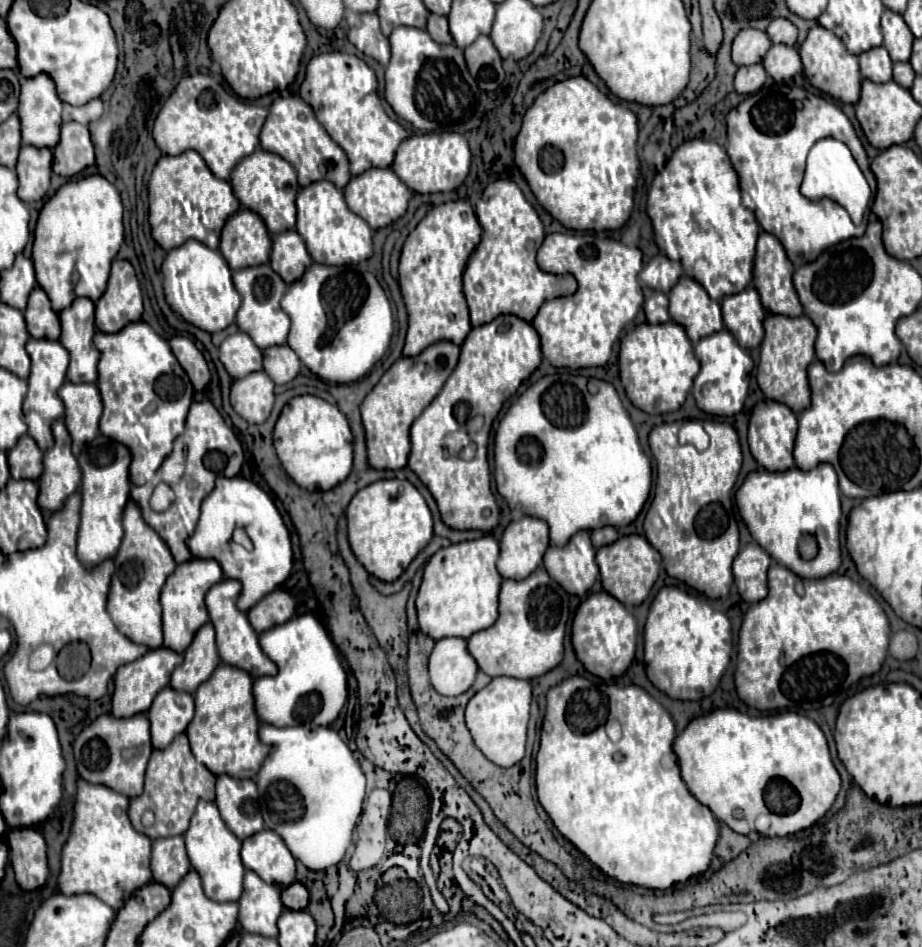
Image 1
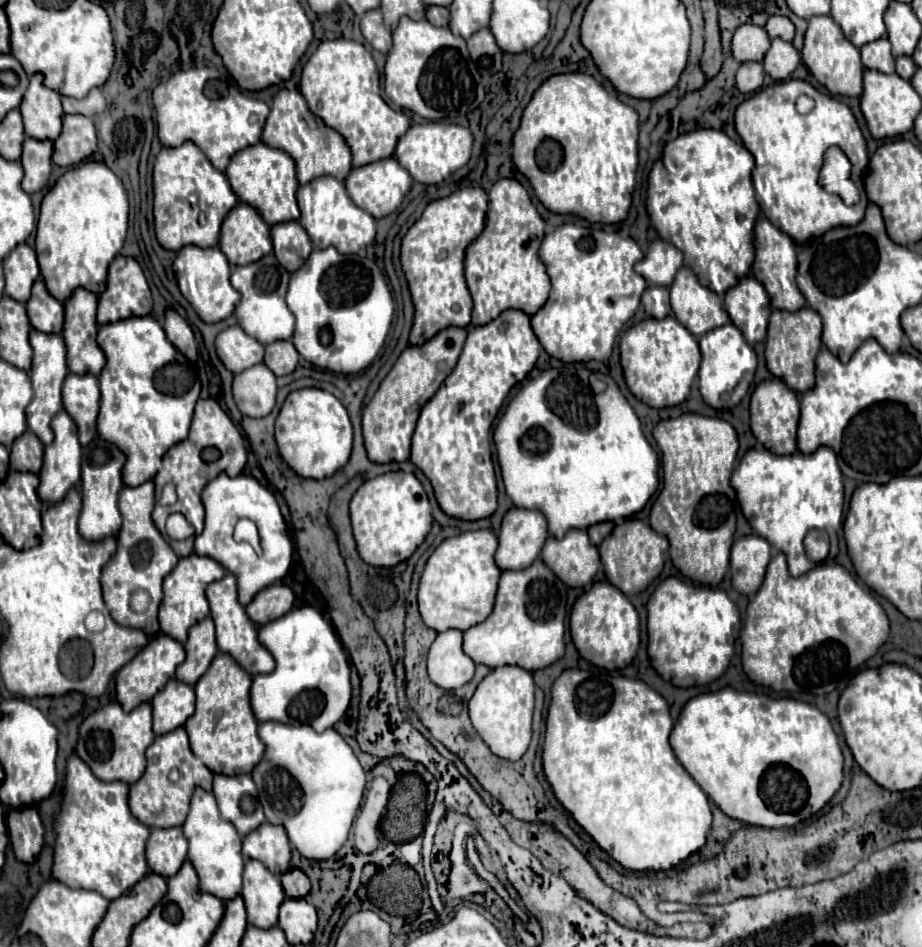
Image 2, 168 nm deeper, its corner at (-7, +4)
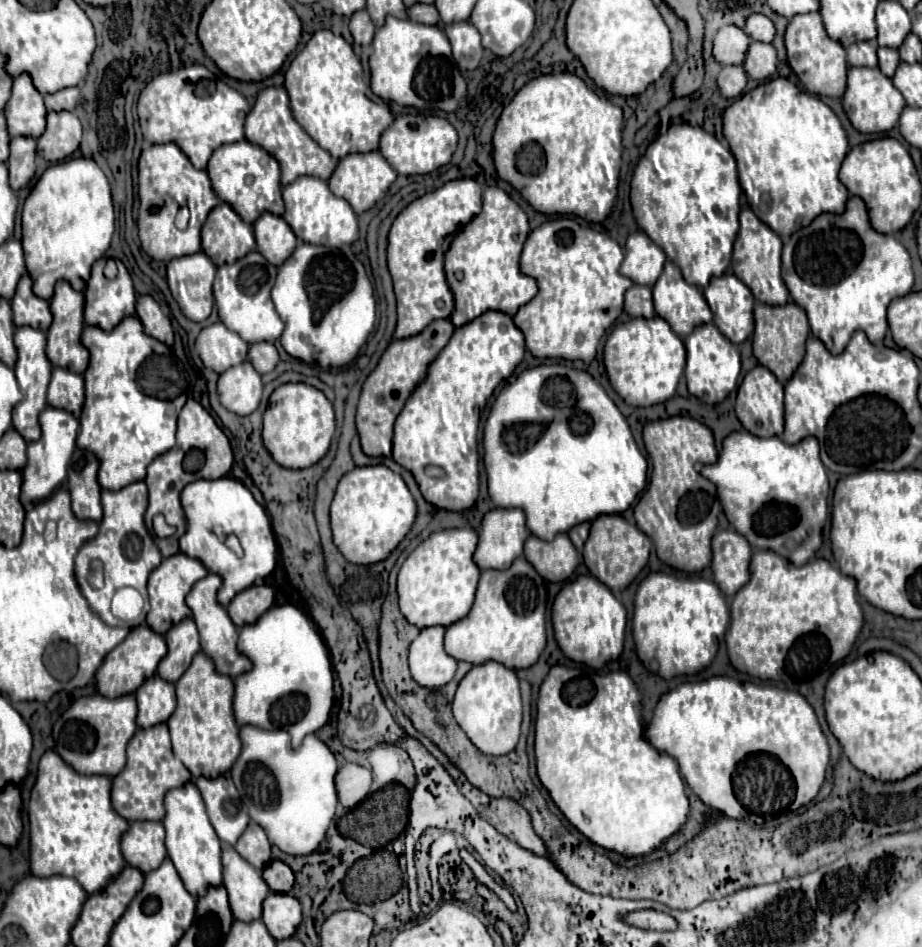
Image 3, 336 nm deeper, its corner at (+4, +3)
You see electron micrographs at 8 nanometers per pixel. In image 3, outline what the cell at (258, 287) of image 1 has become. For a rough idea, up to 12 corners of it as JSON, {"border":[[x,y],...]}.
{"border":[[258,251],[220,267],[220,321],[246,343],[284,331],[276,267]]}

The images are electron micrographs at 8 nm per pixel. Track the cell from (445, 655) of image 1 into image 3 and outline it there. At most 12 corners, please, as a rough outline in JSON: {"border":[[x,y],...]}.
{"border":[[426,627],[410,645],[422,687],[452,681],[458,661],[444,651],[444,627]]}

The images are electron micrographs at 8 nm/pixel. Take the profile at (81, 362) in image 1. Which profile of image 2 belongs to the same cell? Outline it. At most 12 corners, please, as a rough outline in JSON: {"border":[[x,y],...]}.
{"border":[[77,288],[65,302],[67,366],[95,374],[105,354],[95,342],[97,294]]}

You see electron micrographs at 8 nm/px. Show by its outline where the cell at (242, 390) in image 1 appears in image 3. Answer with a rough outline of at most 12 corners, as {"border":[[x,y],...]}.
{"border":[[252,363],[230,367],[218,379],[220,403],[250,415],[262,397]]}

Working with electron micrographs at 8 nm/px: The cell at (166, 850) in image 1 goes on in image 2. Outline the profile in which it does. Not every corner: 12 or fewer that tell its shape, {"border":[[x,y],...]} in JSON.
{"border":[[151,828],[145,856],[165,878],[187,858],[181,828]]}

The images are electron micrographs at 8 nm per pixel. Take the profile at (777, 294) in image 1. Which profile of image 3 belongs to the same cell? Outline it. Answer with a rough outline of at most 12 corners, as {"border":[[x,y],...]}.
{"border":[[740,211],[732,271],[756,301],[782,307],[782,241]]}

